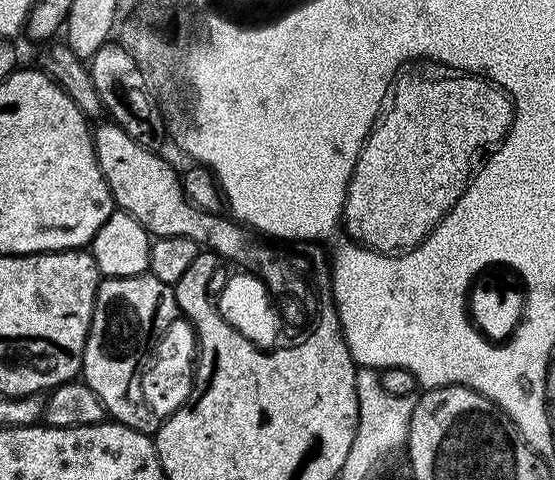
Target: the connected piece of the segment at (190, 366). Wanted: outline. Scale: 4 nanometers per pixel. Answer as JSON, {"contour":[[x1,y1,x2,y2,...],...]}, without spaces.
{"contour":[[182,316,171,320,151,345,141,367,142,391,148,408,152,408,152,412,157,414,159,419,165,420,175,414,190,398,196,373,197,348,198,339,194,327]]}

